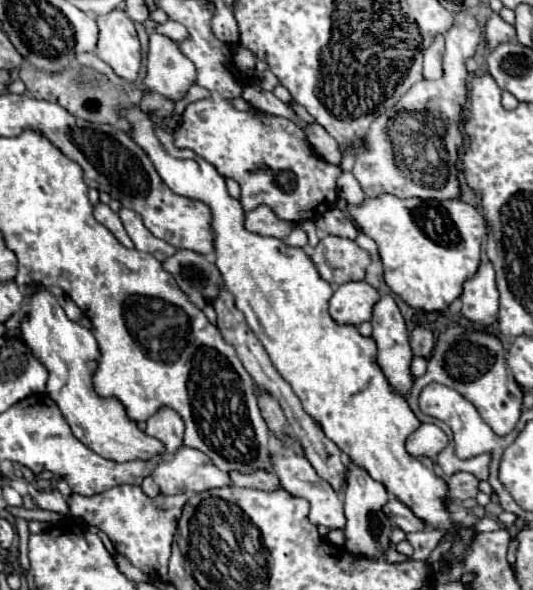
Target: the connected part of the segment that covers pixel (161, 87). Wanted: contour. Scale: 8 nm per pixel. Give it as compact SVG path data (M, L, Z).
M151 32L147 54L145 86L171 100L181 100L195 80L193 62L181 52L175 40Z

